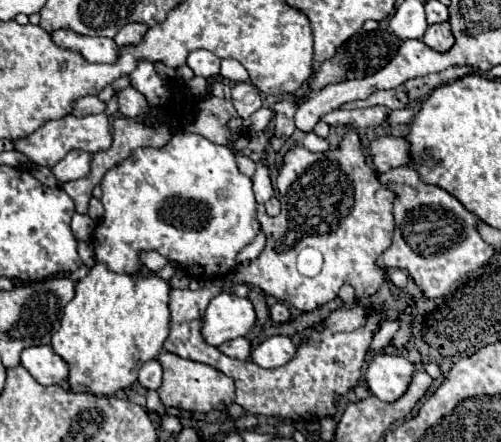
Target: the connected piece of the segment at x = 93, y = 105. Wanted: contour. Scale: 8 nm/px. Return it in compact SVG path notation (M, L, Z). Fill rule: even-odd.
M82 97L76 101L74 105L74 115L82 117L82 115L92 115L92 113L102 113L106 109L106 103L100 97Z

